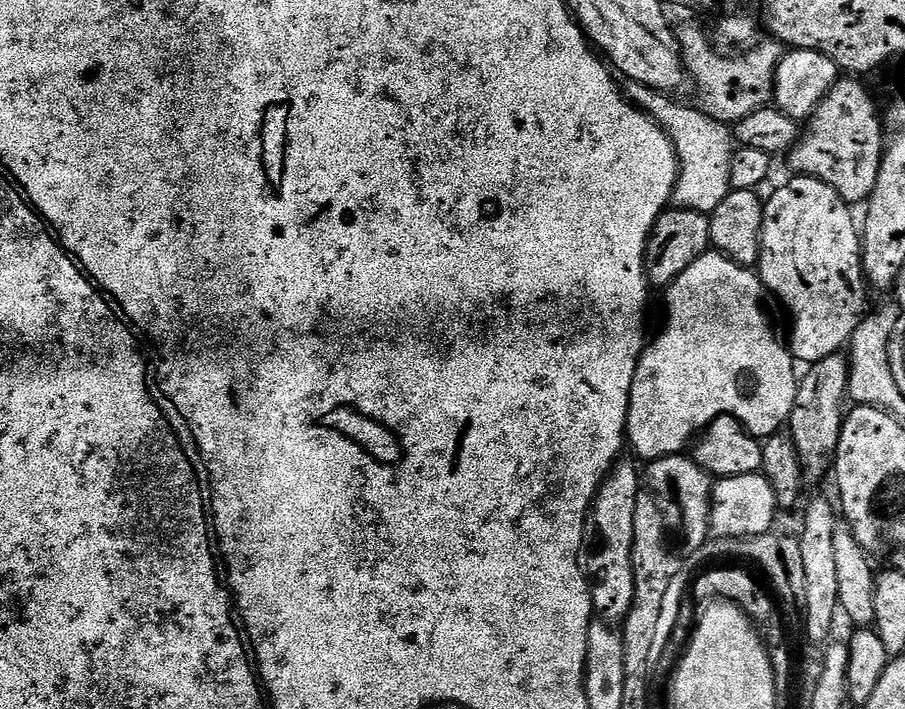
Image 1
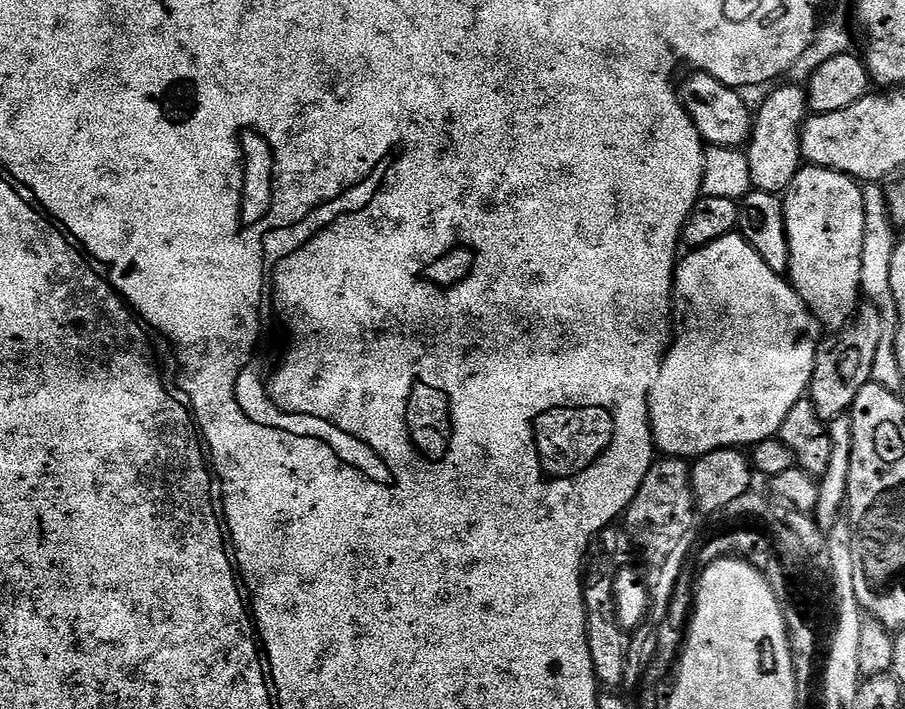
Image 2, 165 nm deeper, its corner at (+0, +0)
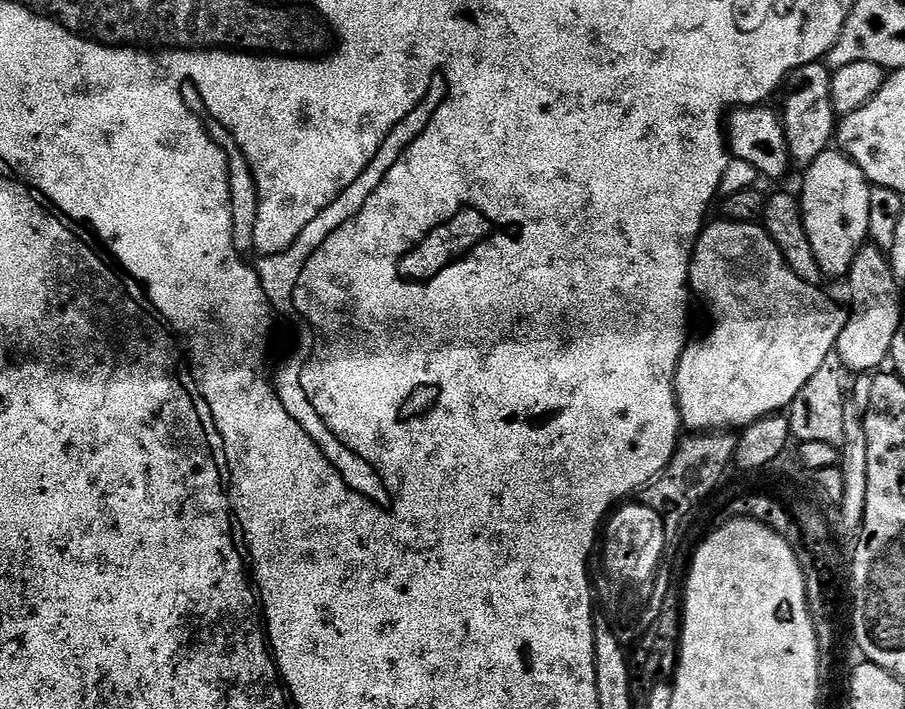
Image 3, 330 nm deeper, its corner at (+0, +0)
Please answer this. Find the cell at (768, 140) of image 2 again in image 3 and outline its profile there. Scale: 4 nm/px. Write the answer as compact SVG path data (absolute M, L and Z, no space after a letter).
M824 62L802 66L796 72L793 72L786 81L787 88L789 88L788 97L784 100L784 112L782 108L782 119L784 121L786 142L788 143L788 154L791 163L795 165L795 167L797 164L797 169L803 170L809 168L814 162L814 158L818 158L818 154L829 151L829 149L833 147L838 117L832 105L832 99L830 98L831 81L832 72L827 63Z

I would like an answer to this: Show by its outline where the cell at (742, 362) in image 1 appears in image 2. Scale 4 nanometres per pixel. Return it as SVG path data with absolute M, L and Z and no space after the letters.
M739 234L723 236L701 248L689 251L689 256L679 261L676 266L676 279L674 281L674 296L677 301L684 300L684 333L677 335L671 341L668 355L662 362L662 370L658 374L658 382L654 382L652 393L648 399L648 420L652 424L652 439L655 447L665 456L678 456L681 458L695 458L705 456L719 448L740 448L755 446L764 440L773 439L779 433L786 414L800 400L805 399L809 391L809 384L815 370L816 351L822 341L821 325L812 311L802 302L800 295L792 289L791 283L784 276L774 274L766 262L762 262L762 254L746 242L746 238Z

